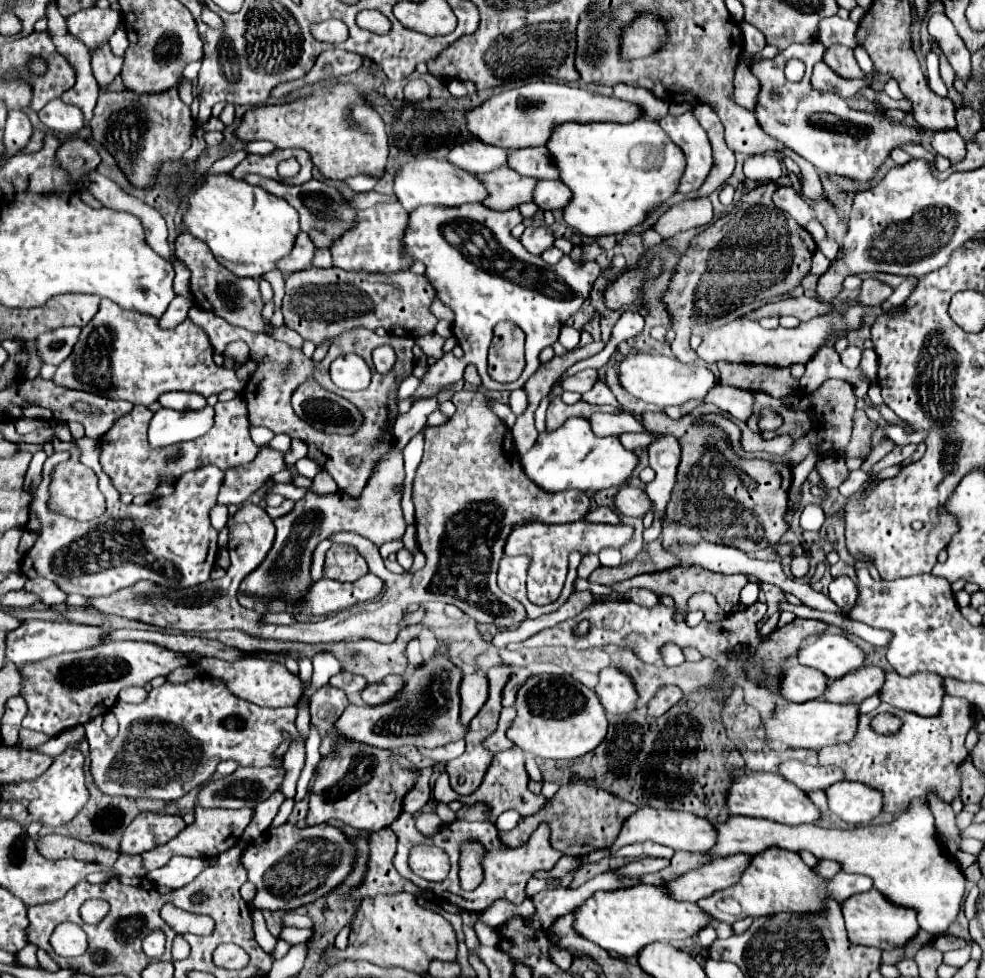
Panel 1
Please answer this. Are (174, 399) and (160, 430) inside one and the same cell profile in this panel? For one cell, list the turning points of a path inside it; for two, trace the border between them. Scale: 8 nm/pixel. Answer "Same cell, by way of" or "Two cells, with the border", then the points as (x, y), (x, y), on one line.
Two cells, with the border (162, 406), (176, 410), (197, 410), (202, 409), (207, 404)

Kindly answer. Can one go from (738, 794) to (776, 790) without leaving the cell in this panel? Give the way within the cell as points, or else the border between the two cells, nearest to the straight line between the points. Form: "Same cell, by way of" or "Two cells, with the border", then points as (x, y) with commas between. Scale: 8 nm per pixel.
Same cell, by way of (755, 802)

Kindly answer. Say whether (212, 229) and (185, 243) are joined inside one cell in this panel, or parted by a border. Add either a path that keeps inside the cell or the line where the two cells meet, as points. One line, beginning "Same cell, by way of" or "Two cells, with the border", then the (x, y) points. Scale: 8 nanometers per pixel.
Two cells, with the border (187, 231), (209, 246), (210, 252), (213, 253), (213, 257), (217, 259), (218, 264), (222, 265), (222, 268), (227, 268), (237, 277), (258, 280)

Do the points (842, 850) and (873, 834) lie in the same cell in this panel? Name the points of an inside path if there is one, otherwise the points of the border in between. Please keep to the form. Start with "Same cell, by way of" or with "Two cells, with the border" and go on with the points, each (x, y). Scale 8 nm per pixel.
Same cell, by way of (858, 845)

